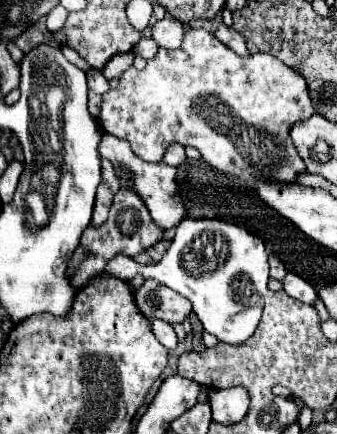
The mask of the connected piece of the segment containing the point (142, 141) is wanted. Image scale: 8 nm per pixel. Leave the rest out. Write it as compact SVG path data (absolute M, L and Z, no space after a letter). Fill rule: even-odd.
M191 28L181 48L159 48L157 56L147 60L145 70L129 68L121 74L119 86L103 94L99 122L105 132L127 140L133 152L147 162L159 162L169 144L181 142L183 146L195 146L203 160L219 172L233 174L241 180L263 176L279 182L297 182L297 174L305 172L305 164L289 138L289 130L295 122L313 114L315 108L309 98L307 84L299 72L265 52L243 58L231 48L223 46L211 32L203 28ZM215 128L233 128L233 140L225 134L225 130L219 132Z

